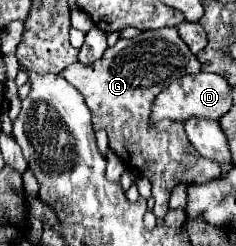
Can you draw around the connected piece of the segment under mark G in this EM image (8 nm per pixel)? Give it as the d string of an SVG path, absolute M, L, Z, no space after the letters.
M176 28L146 30L132 40L120 38L116 46L108 48L94 64L72 64L62 70L62 78L84 96L92 112L92 128L104 128L112 142L112 150L128 164L128 168L134 168L152 182L152 196L156 200L154 214L160 220L168 212L168 198L176 184L206 184L220 176L220 164L202 158L190 142L186 142L182 122L162 120L150 124L152 102L162 88L186 74L198 72L200 62L178 36Z

